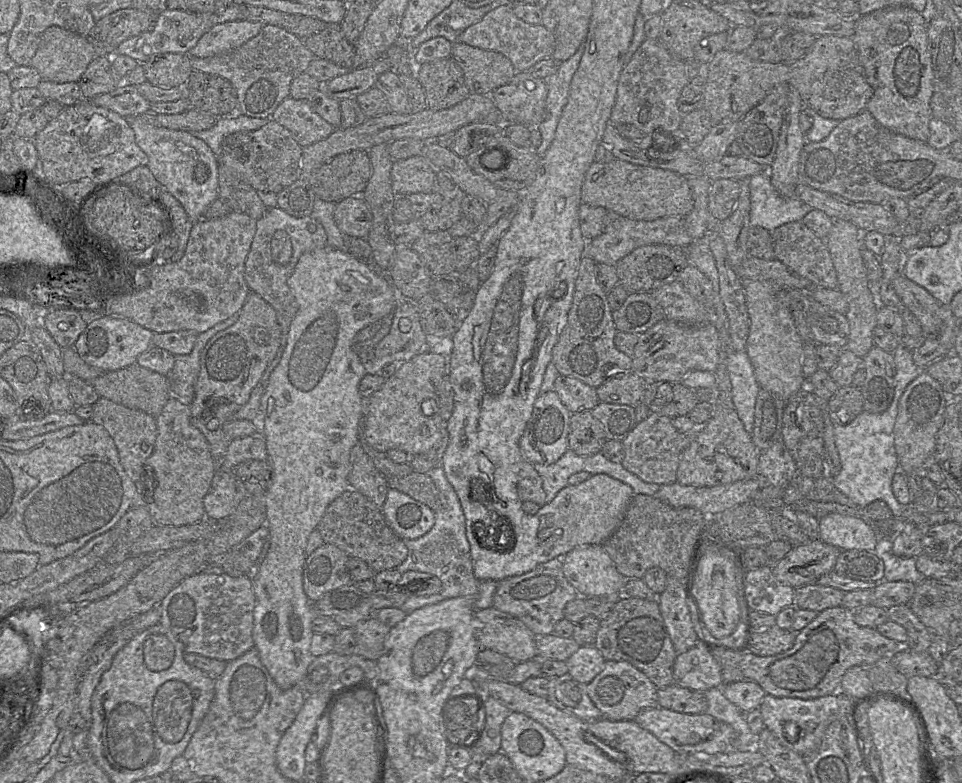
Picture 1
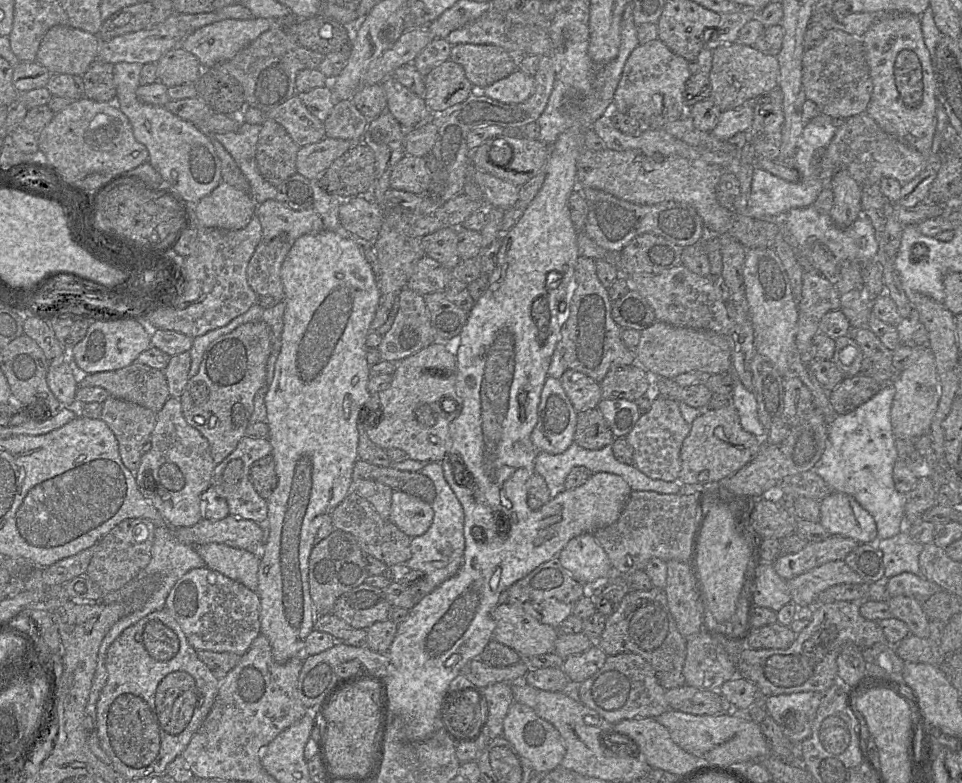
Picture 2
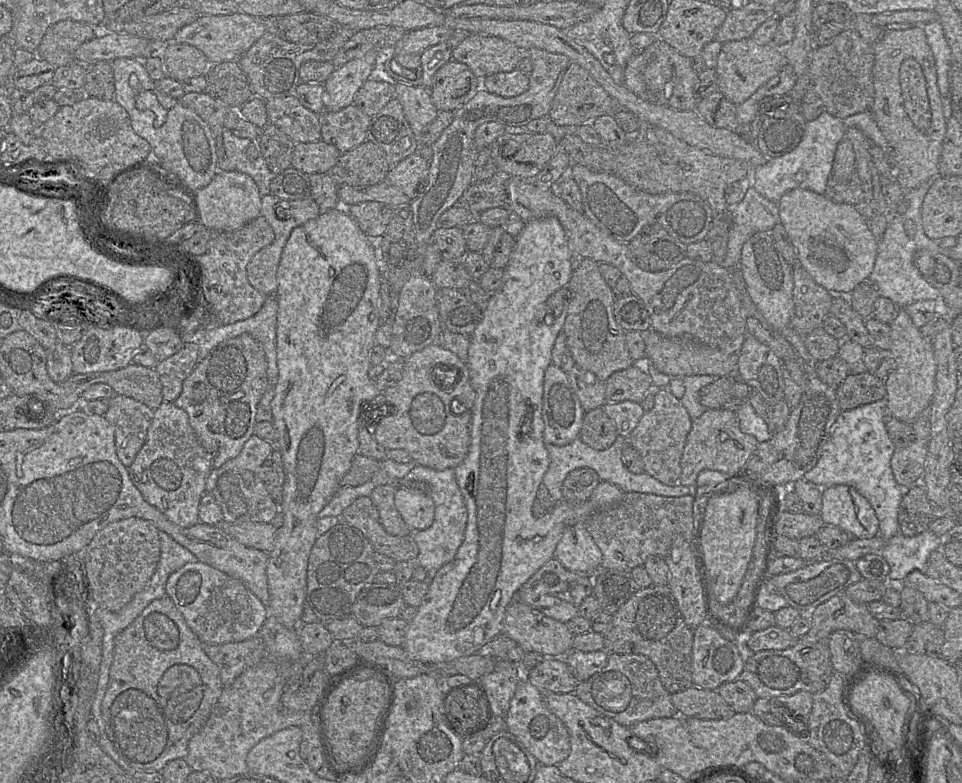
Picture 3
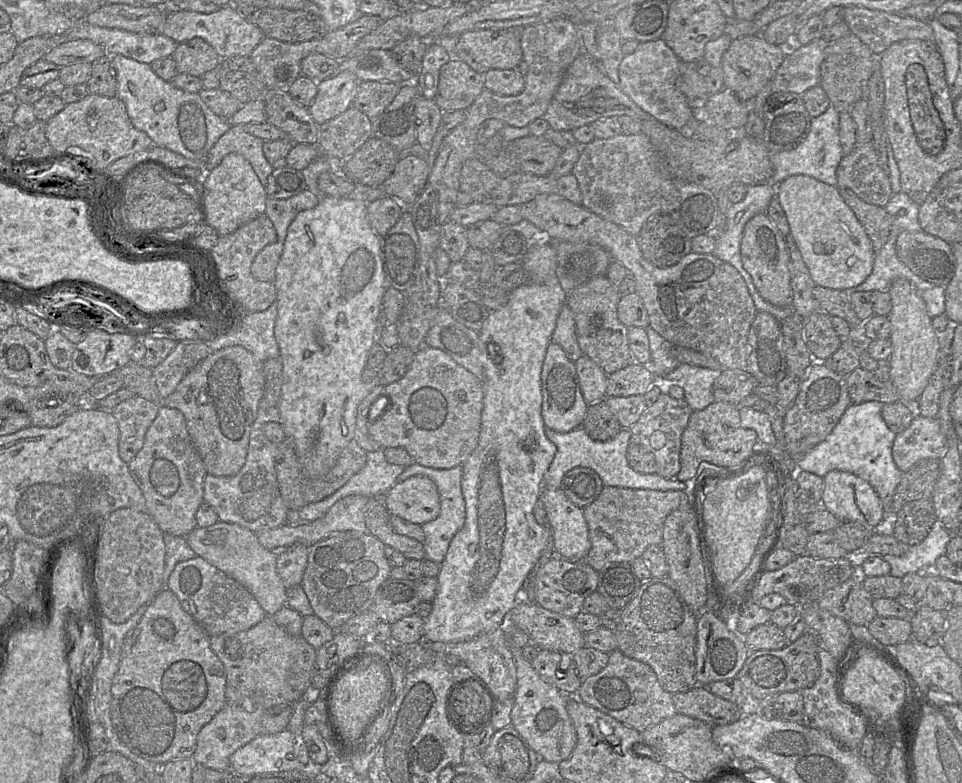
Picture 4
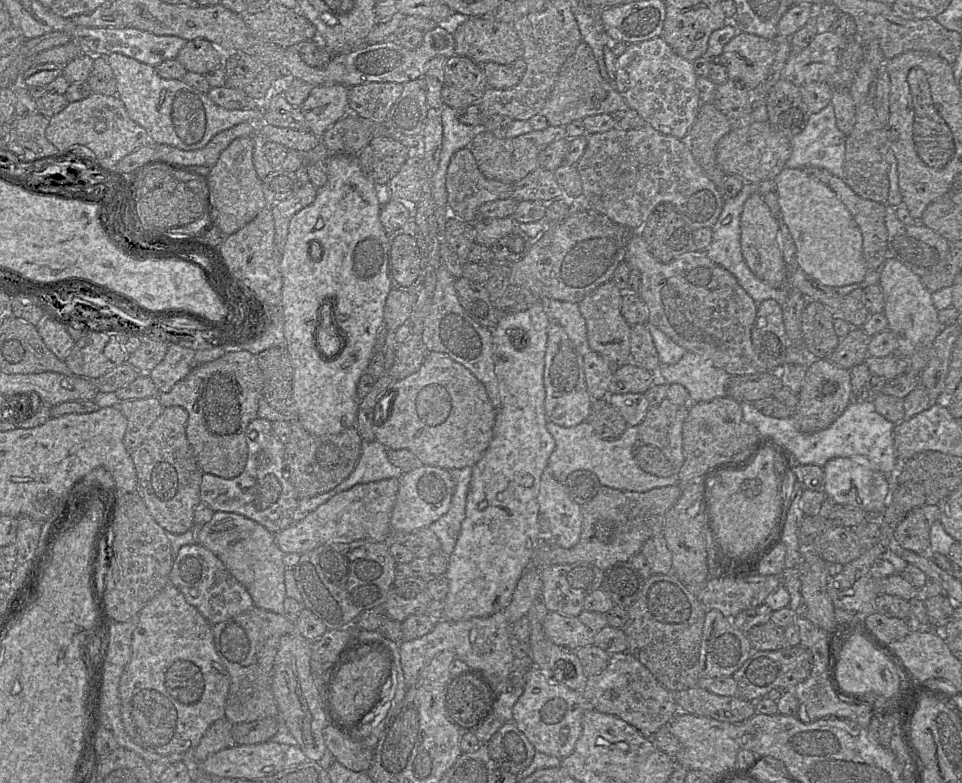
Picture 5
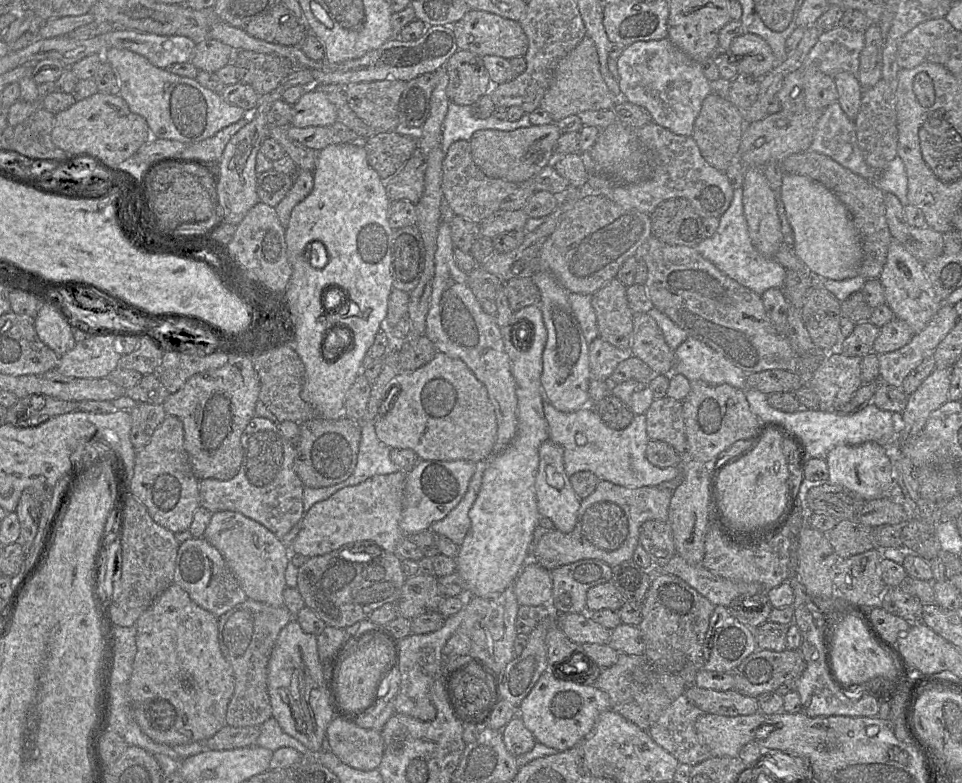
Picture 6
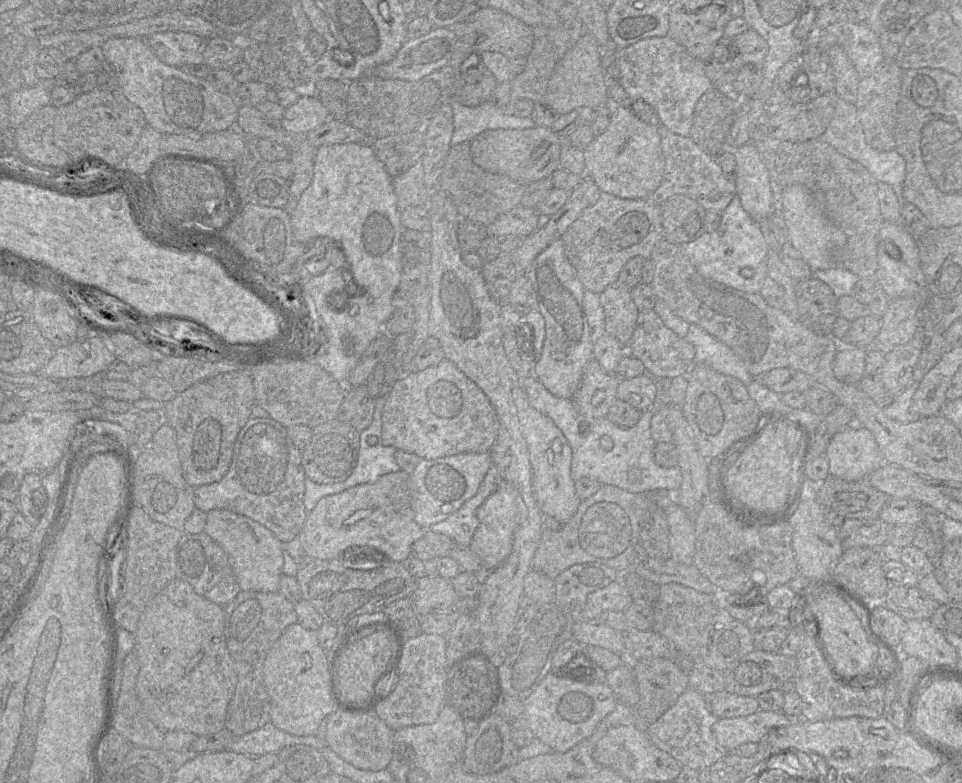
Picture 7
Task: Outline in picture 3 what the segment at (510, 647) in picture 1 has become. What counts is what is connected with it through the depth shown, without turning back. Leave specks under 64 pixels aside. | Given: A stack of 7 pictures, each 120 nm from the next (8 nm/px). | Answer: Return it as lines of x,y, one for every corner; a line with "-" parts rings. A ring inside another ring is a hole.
516,599
505,610
502,633
517,642
525,652
536,652
545,657
564,657
573,651
574,634
566,623
545,616
538,609

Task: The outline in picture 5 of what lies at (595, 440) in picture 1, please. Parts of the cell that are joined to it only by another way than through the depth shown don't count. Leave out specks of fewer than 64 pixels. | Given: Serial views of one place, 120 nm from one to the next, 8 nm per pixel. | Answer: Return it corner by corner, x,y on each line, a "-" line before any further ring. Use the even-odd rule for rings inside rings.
594,399
587,420
594,431
607,440
620,437
628,425
622,415
607,399

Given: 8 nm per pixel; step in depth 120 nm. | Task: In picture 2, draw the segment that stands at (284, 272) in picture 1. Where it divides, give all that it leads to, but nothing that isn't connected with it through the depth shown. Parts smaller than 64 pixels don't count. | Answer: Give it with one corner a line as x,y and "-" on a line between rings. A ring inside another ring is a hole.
269,199
259,204
256,208
256,216
262,226
262,238
248,264
248,284
258,296
271,296
280,302
284,299
284,289
280,277
283,261
299,237
325,230
323,221
312,207
295,211
276,199

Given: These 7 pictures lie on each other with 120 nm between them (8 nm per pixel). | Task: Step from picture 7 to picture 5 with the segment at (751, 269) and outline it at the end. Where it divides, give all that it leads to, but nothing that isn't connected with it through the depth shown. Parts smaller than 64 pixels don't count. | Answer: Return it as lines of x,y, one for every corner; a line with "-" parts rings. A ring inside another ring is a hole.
746,183
737,196
725,200
722,212
713,226
713,239
709,247
706,249
705,254
717,265
725,268
732,273
739,284
746,290
746,292
753,298
753,300
759,305
761,302
774,299
781,306
786,301
790,284
786,282
780,288
773,288
760,279
758,279
746,264
742,249
741,249
741,214
744,208
744,204
748,197
758,192
758,184

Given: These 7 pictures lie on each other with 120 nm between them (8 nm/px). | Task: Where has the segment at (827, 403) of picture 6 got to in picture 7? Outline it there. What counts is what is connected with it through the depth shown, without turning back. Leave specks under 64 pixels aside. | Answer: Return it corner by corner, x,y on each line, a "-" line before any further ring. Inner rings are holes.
848,348
838,351
832,369
835,377
847,384
859,384
865,376
865,358
867,349

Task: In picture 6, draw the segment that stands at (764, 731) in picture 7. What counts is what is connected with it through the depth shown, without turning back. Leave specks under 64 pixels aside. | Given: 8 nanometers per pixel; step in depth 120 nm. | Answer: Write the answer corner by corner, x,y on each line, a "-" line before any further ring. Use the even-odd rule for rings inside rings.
758,711
752,715
742,716
722,716
716,714
702,714
695,722
695,729
699,739
710,749
713,756
737,756
739,750
748,742
756,740
756,730
762,724
773,725
766,723
766,717

